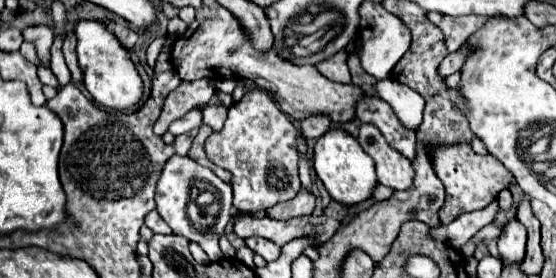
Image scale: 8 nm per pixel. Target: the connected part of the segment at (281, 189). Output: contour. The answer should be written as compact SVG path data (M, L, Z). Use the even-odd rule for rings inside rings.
M261 88L245 92L245 96L229 108L229 116L221 132L213 132L205 140L207 158L231 172L233 186L233 206L239 212L259 212L267 210L279 202L293 200L301 190L299 182L299 152L297 152L297 128L295 124L279 110L273 96Z

